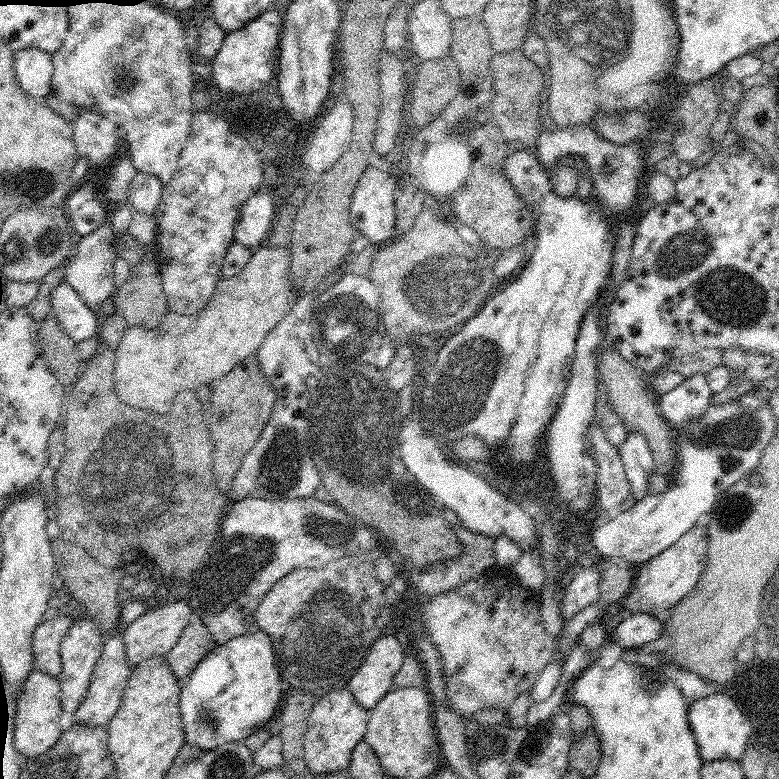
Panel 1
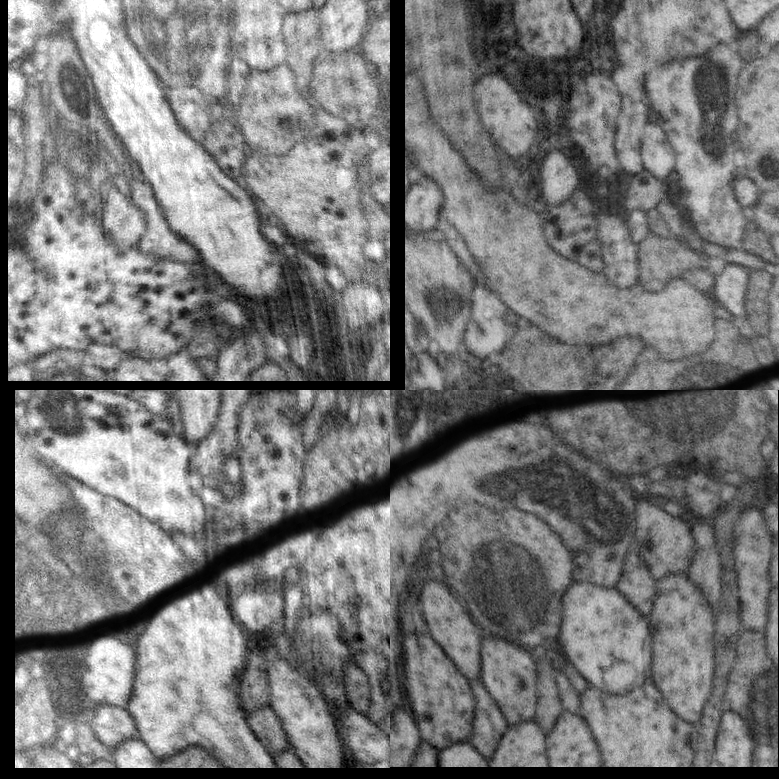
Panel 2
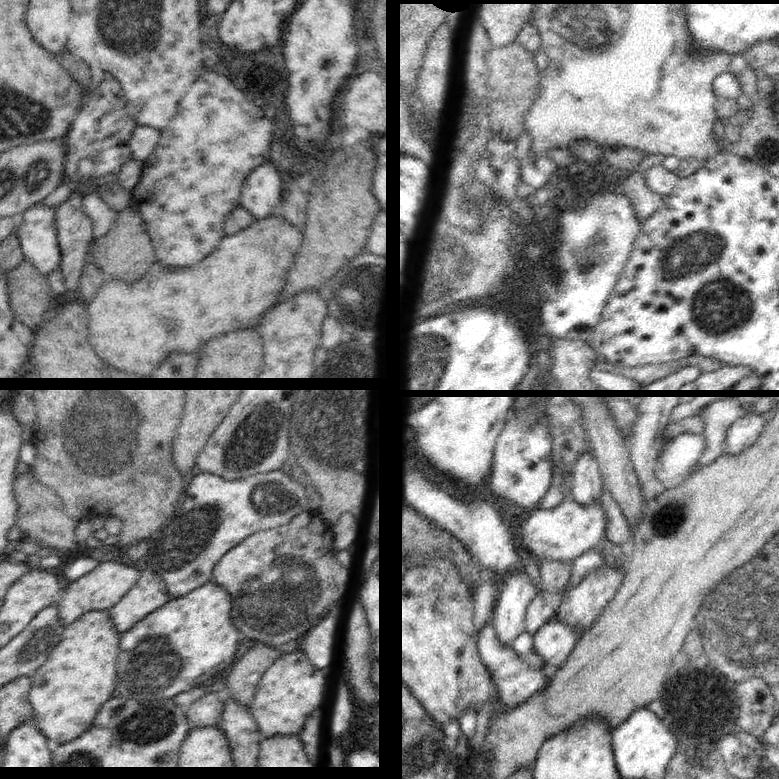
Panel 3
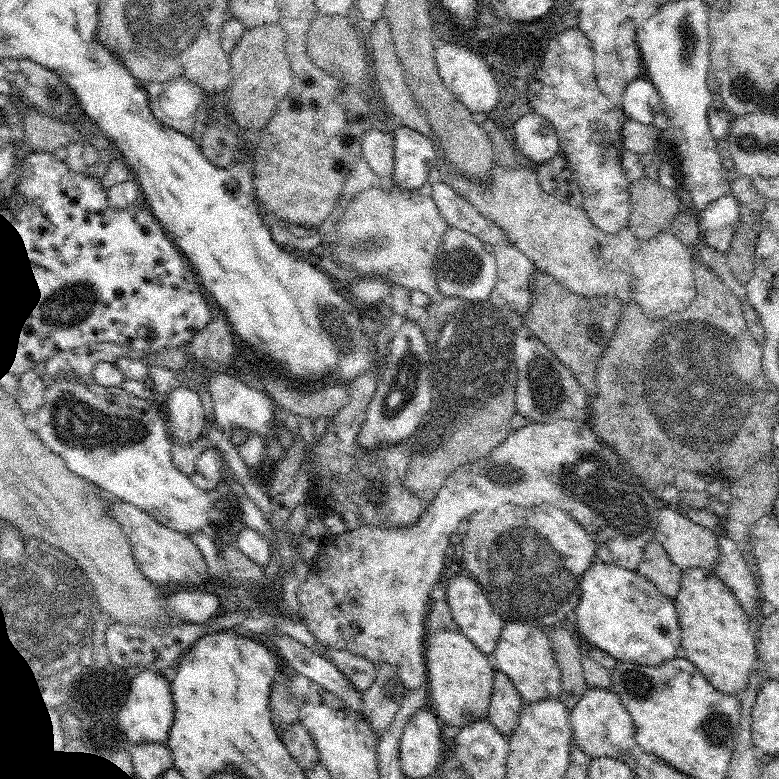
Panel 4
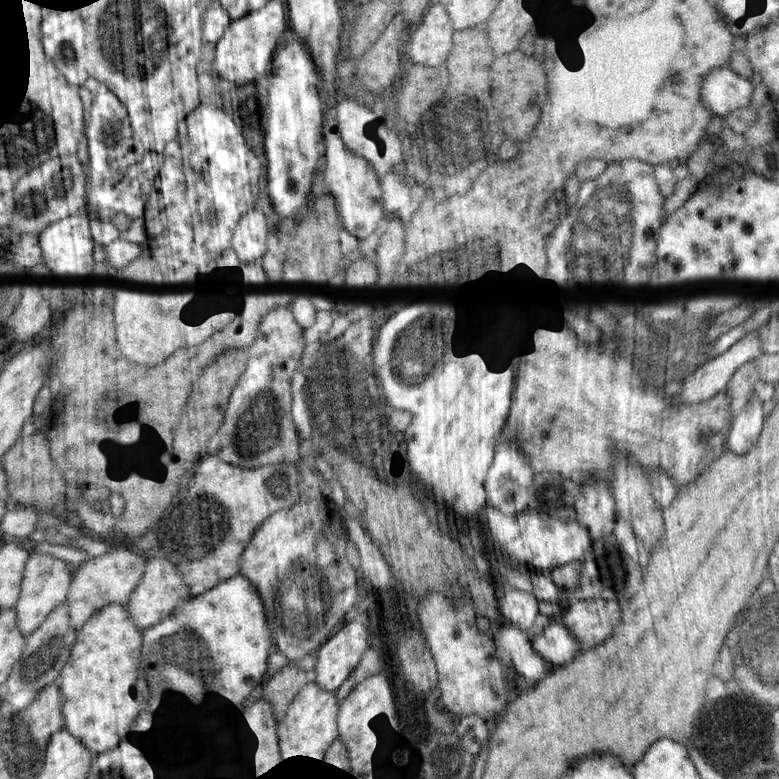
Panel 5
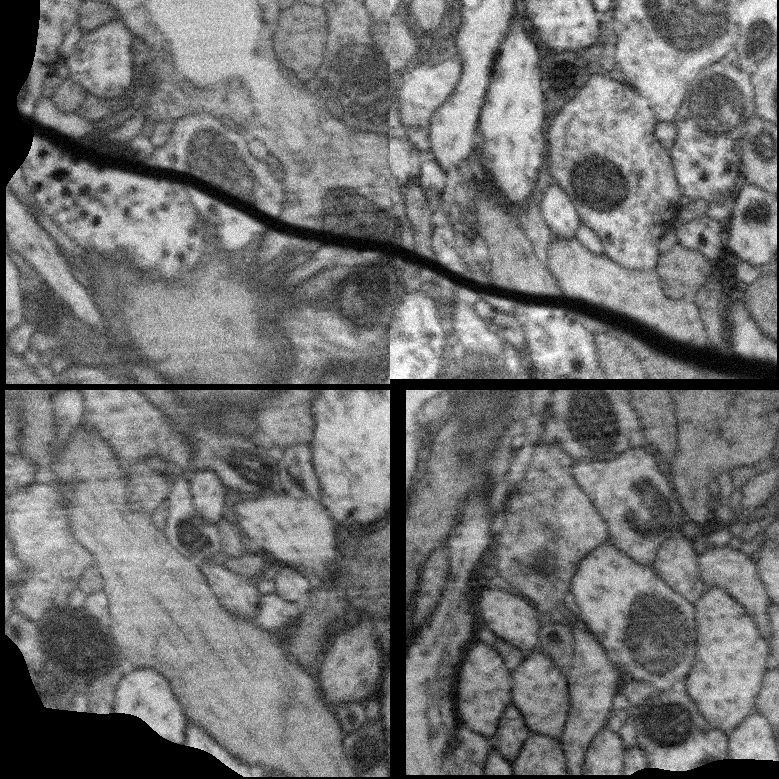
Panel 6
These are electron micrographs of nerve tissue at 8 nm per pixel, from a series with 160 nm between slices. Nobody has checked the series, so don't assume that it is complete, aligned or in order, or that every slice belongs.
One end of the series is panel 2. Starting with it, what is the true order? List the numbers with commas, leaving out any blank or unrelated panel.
2, 4, 1, 3, 5, 6

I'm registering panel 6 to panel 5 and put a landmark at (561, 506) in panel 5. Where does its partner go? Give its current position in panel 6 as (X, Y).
(237, 474)

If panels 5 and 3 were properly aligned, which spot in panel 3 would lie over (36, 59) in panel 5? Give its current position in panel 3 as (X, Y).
(26, 50)

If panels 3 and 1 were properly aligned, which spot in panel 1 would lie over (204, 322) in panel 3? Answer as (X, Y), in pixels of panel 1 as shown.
(210, 371)

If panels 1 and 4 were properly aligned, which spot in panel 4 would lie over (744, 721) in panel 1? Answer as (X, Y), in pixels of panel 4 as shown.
(124, 720)

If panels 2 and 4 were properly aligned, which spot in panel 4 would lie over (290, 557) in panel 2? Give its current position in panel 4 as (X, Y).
(297, 578)

